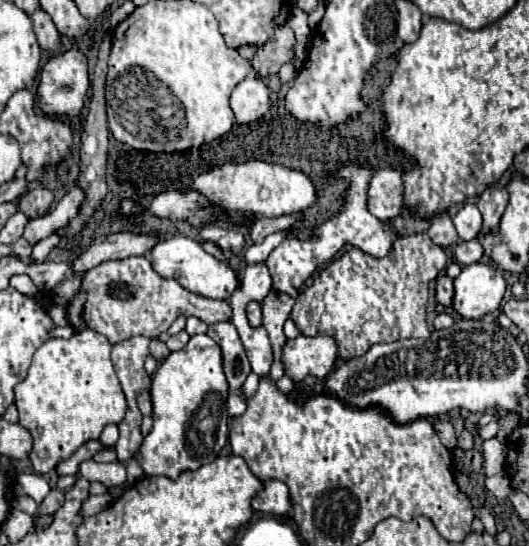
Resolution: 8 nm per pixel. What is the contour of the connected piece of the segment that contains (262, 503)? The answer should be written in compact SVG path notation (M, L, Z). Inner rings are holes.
M265 481L265 487L261 493L257 493L251 501L255 511L271 513L271 515L287 515L291 511L291 499L289 499L289 487L283 481Z

